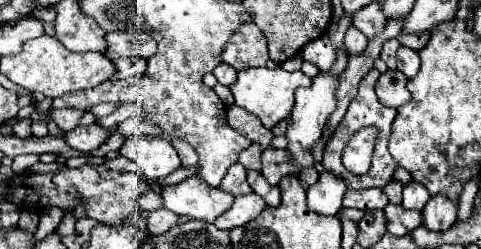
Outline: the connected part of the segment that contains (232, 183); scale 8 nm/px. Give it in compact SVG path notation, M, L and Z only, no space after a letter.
M235 163L233 167L229 167L229 171L227 171L227 175L223 177L219 189L231 193L233 197L239 197L239 195L247 195L247 193L251 193L253 189L247 185L247 175L245 175L245 173L247 173L245 167L239 165L239 163Z

